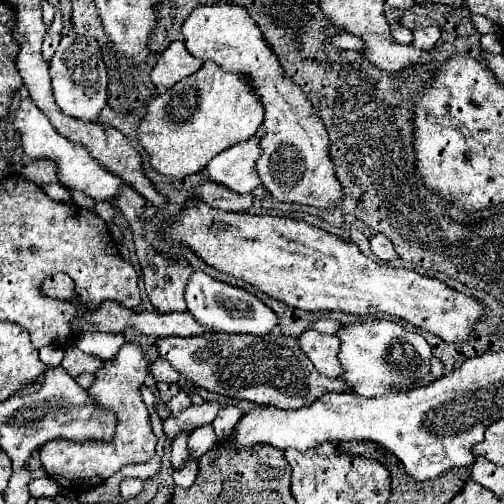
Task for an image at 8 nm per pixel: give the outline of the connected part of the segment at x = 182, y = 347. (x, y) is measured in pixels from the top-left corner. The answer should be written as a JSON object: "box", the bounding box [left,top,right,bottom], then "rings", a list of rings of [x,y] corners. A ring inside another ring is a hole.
{"box":[157,332,351,408],"rings":[[[205,332],[203,336],[189,336],[189,338],[159,338],[157,340],[159,354],[163,360],[167,360],[179,374],[183,374],[187,380],[191,380],[195,386],[239,398],[239,400],[251,400],[261,406],[279,406],[279,408],[299,408],[303,404],[309,404],[323,396],[325,392],[337,390],[337,392],[351,392],[351,386],[345,384],[341,378],[327,378],[315,372],[311,360],[303,354],[303,350],[297,344],[297,338],[283,336],[283,334],[271,334],[271,336],[249,336],[249,334],[217,334],[217,332]]]}

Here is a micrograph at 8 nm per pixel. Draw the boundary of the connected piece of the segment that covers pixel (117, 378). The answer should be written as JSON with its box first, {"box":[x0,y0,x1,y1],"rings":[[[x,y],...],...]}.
{"box":[41,344,157,492],"rings":[[[125,344],[113,360],[107,360],[105,366],[95,372],[95,384],[89,388],[89,394],[93,394],[103,408],[109,408],[117,414],[117,426],[129,426],[129,428],[117,428],[117,434],[111,442],[69,442],[69,440],[51,440],[45,446],[41,446],[41,462],[45,472],[65,490],[71,492],[85,492],[93,486],[103,484],[111,474],[121,470],[125,464],[133,462],[149,462],[155,456],[157,438],[151,430],[149,412],[145,408],[141,386],[145,382],[149,364],[143,360],[143,350],[135,344]]]}

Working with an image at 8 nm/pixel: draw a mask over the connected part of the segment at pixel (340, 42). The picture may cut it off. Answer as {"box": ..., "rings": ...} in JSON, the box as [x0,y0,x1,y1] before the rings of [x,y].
{"box":[328,32,363,51],"rings":[[[345,32],[335,36],[335,38],[329,38],[328,44],[333,44],[341,50],[357,50],[360,51],[363,48],[363,44],[359,44],[359,40],[355,40],[355,36],[351,36],[351,32]]]}

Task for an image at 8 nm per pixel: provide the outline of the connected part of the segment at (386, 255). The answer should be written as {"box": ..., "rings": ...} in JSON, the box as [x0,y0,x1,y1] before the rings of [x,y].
{"box":[369,234,397,262],"rings":[[[375,234],[375,236],[371,236],[369,242],[371,242],[371,250],[373,250],[373,254],[375,254],[379,260],[389,262],[389,260],[395,260],[395,258],[397,258],[397,252],[393,250],[393,244],[389,242],[387,236],[383,236],[383,234]]]}

